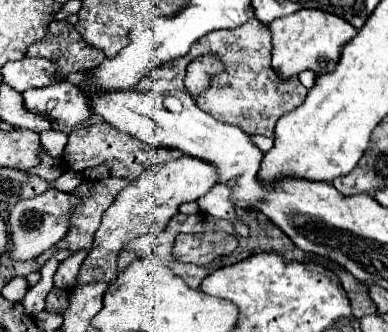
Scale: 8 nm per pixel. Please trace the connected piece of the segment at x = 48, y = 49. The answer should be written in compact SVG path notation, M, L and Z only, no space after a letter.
M66 21L50 23L44 39L32 43L26 49L26 57L50 59L56 65L54 75L58 77L66 77L76 71L86 71L106 59L102 51L90 47Z

